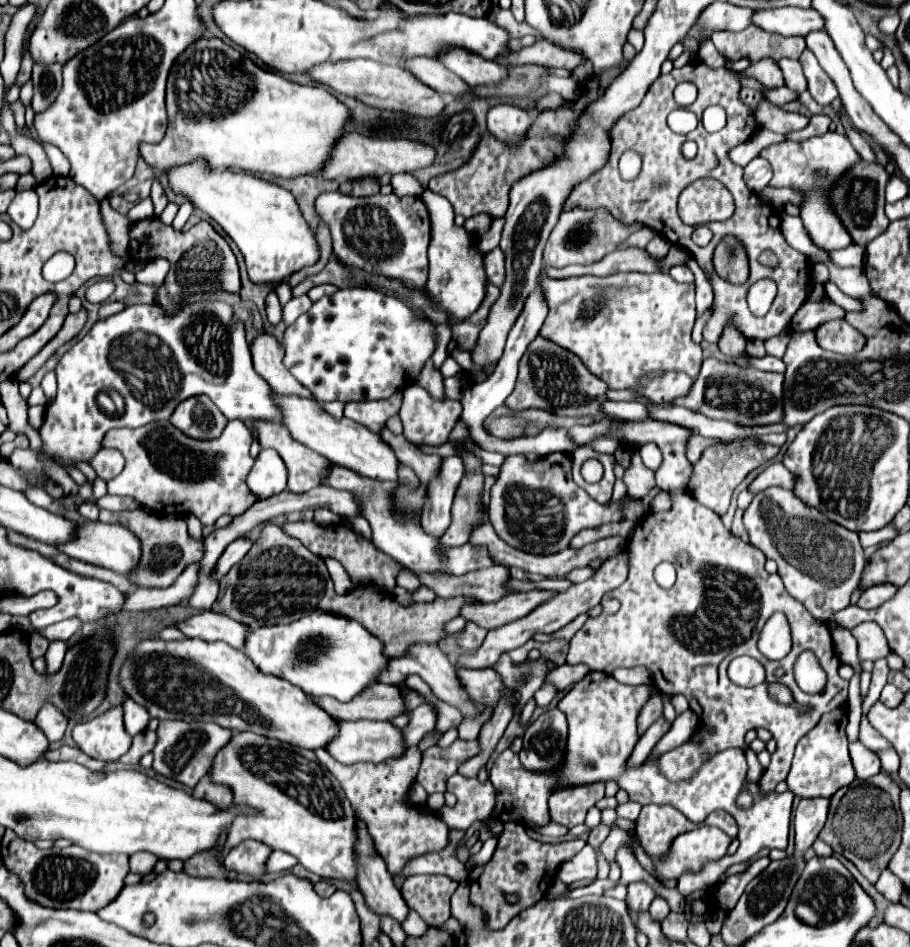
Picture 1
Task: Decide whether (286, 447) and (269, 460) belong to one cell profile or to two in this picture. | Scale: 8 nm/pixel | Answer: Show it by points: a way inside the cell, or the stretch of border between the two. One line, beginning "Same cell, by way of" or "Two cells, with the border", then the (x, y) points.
Two cells, with the border (261, 449), (276, 450), (276, 452), (280, 455), (281, 461), (284, 461), (285, 469), (287, 469), (288, 471), (287, 489)

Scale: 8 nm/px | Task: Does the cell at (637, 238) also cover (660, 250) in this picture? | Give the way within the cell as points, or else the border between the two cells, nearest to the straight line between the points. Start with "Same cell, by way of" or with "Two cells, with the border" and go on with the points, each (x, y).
Two cells, with the border (645, 248), (655, 238), (655, 235)

